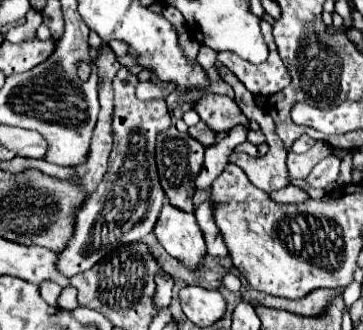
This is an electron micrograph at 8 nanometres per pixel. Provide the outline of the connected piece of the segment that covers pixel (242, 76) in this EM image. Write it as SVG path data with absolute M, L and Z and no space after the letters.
M265 20L261 22L261 34L269 46L269 58L263 64L245 62L243 58L235 56L233 52L221 52L219 64L227 66L239 80L243 80L243 84L247 86L249 92L269 97L288 86L291 76L277 54L277 46L275 46L273 34L271 34L271 24Z

